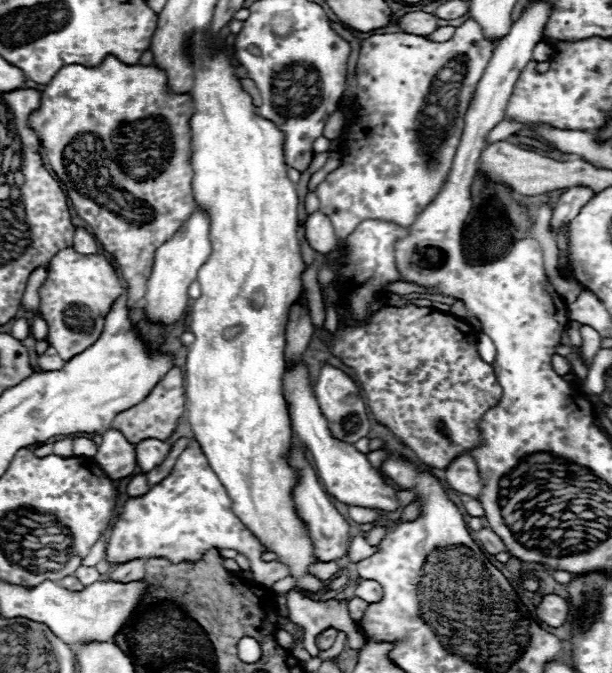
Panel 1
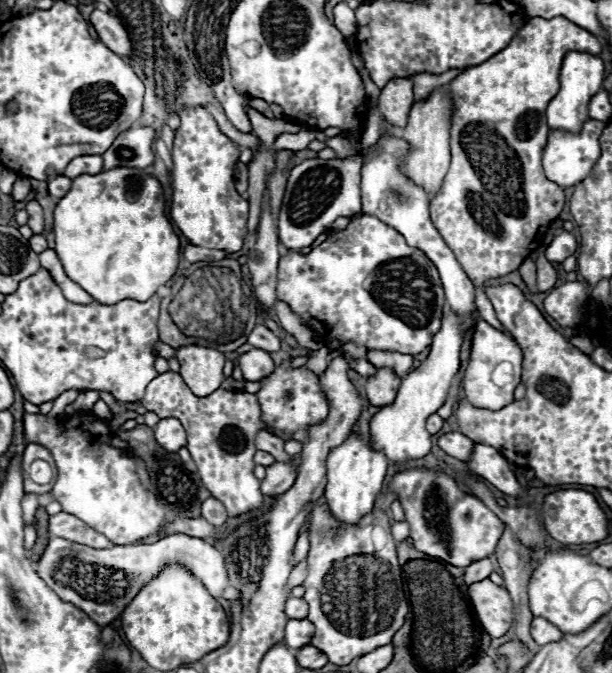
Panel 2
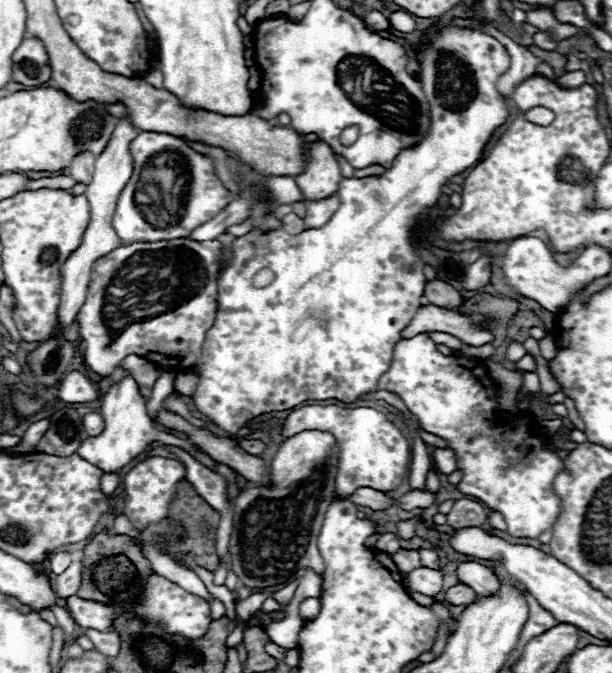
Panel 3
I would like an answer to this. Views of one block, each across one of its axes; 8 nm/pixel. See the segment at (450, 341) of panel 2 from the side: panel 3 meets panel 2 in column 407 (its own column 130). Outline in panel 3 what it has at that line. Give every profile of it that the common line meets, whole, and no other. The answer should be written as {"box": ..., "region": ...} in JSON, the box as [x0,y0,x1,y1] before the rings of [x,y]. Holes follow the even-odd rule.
{"box":[76,376,215,474],"region":[[[126,376],[124,380],[120,380],[118,384],[114,384],[102,398],[102,406],[100,406],[100,412],[102,412],[102,418],[104,418],[104,430],[100,436],[88,436],[82,440],[80,448],[76,450],[76,454],[98,466],[104,474],[110,474],[110,472],[118,472],[120,468],[124,468],[130,460],[134,460],[140,452],[144,452],[144,448],[154,442],[154,440],[160,440],[160,442],[176,446],[186,450],[199,462],[209,467],[212,470],[215,470],[214,461],[205,453],[202,453],[199,450],[193,448],[193,446],[184,439],[178,438],[174,435],[166,433],[162,430],[158,430],[148,412],[146,412],[146,400],[144,396],[140,394],[138,390],[138,384],[132,376]]]}

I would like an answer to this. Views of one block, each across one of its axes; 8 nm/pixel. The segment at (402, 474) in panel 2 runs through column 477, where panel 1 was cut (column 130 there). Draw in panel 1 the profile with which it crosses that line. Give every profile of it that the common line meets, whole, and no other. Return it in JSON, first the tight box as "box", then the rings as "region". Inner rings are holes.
{"box":[106,438,290,588],"region":[[[190,438],[188,448],[178,456],[166,480],[152,486],[146,494],[128,498],[124,502],[124,512],[110,528],[106,544],[106,562],[114,566],[126,564],[126,560],[136,560],[138,556],[166,556],[168,560],[174,560],[174,564],[180,564],[202,560],[202,556],[210,548],[234,548],[240,554],[248,556],[250,566],[254,570],[254,580],[266,588],[290,574],[290,568],[286,564],[276,560],[262,560],[266,546],[232,512],[232,500],[226,494],[226,488],[220,484],[218,476],[208,466],[208,460],[202,458],[198,442]]]}

